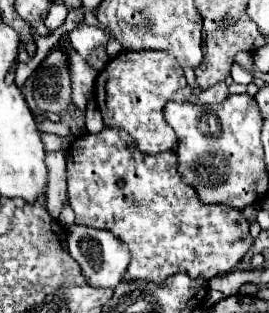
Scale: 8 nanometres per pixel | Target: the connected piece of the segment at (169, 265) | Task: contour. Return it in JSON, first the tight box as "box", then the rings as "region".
{"box":[66,127,252,283],"region":[[[104,127],[100,133],[78,135],[66,151],[68,199],[76,213],[76,223],[96,229],[108,229],[122,239],[132,253],[124,281],[146,279],[162,283],[166,277],[186,271],[192,279],[212,279],[228,273],[252,247],[250,223],[242,211],[228,205],[202,205],[192,187],[182,183],[174,151],[148,155],[136,149],[134,139],[114,127]]]}

